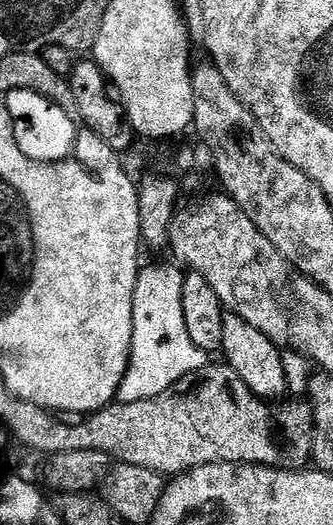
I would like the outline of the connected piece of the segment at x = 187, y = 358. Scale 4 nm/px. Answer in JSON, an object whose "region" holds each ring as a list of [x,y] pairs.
{"region":[[[170,263],[143,266],[138,272],[136,293],[132,301],[134,328],[130,367],[126,370],[126,376],[118,390],[119,403],[135,403],[160,397],[184,377],[207,366],[207,352],[196,349],[196,345],[192,345],[192,337],[188,337],[188,329],[184,329],[182,294],[186,275],[181,266]]]}

